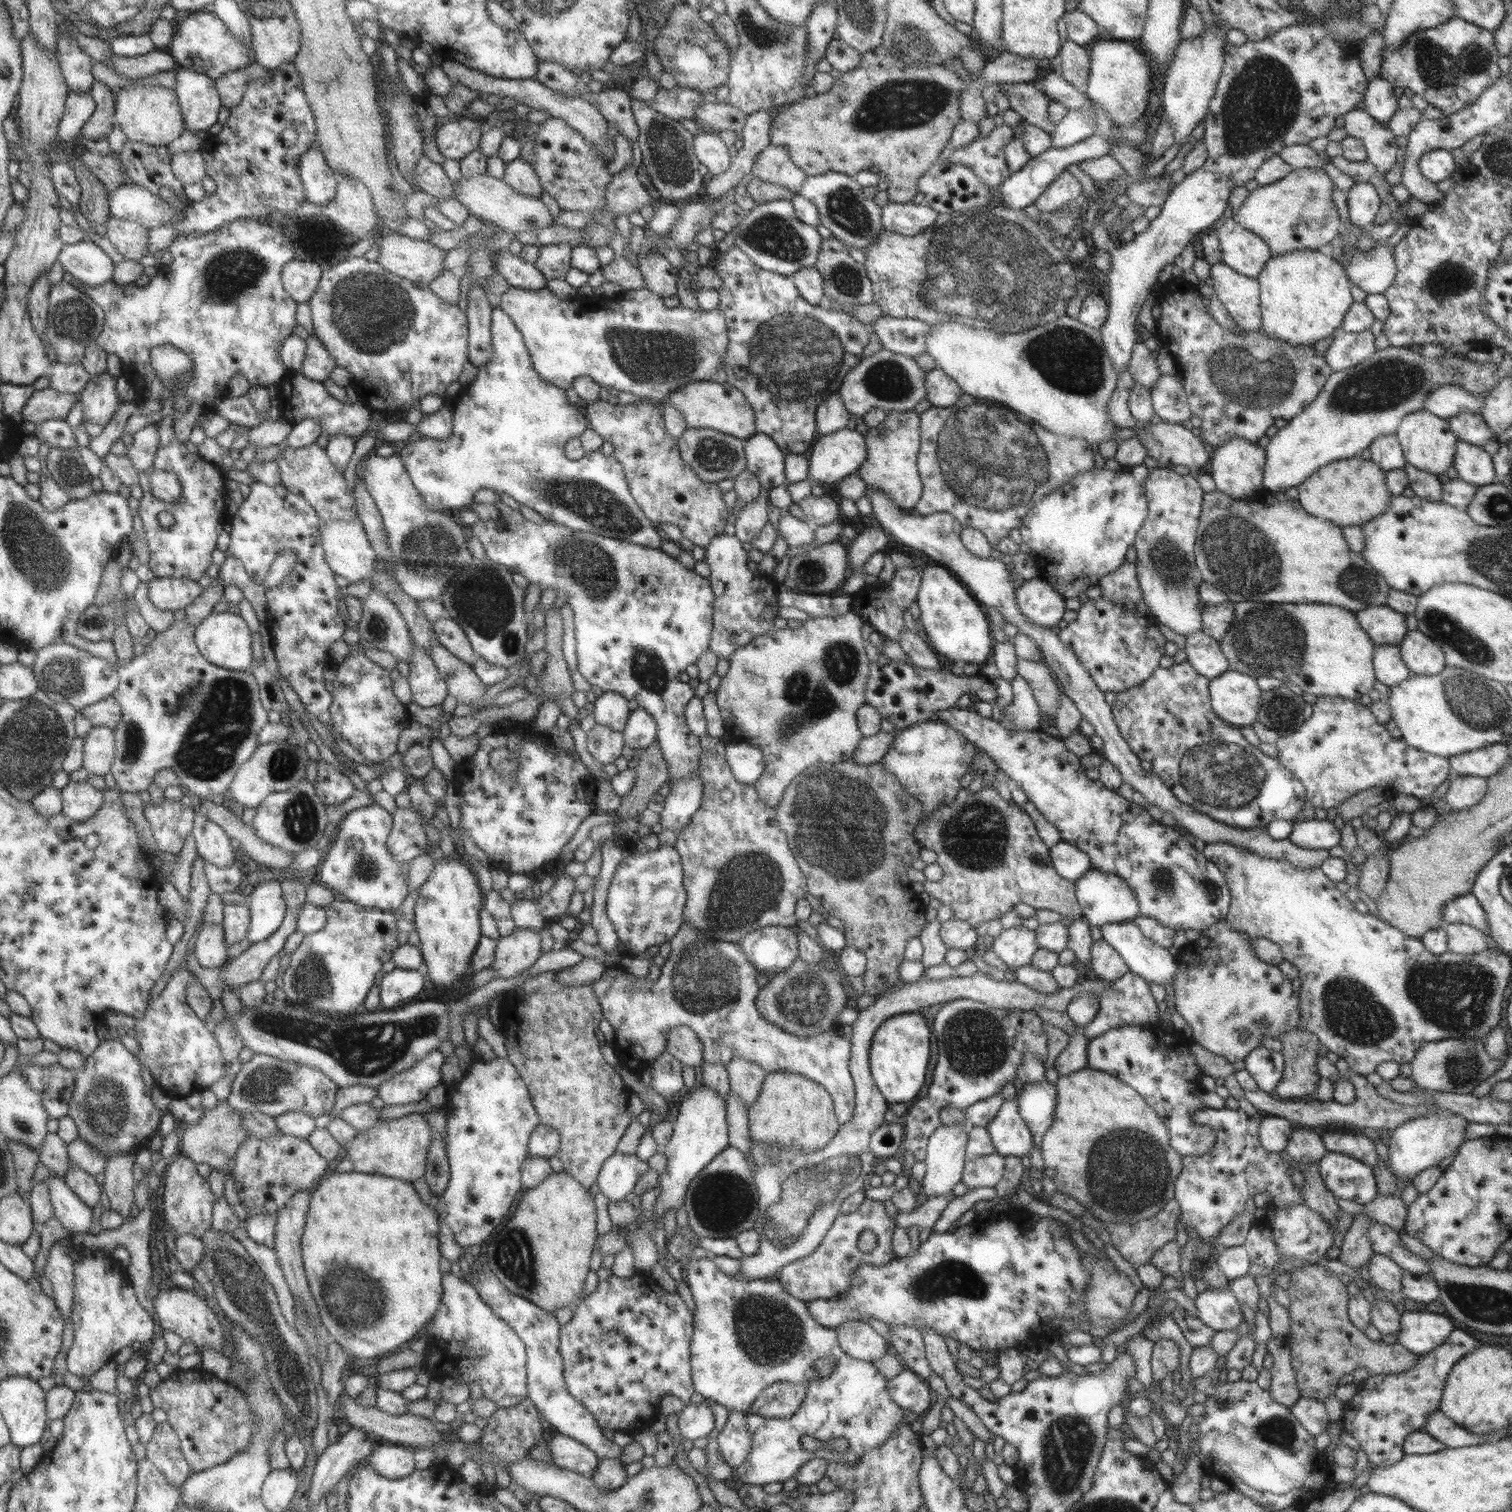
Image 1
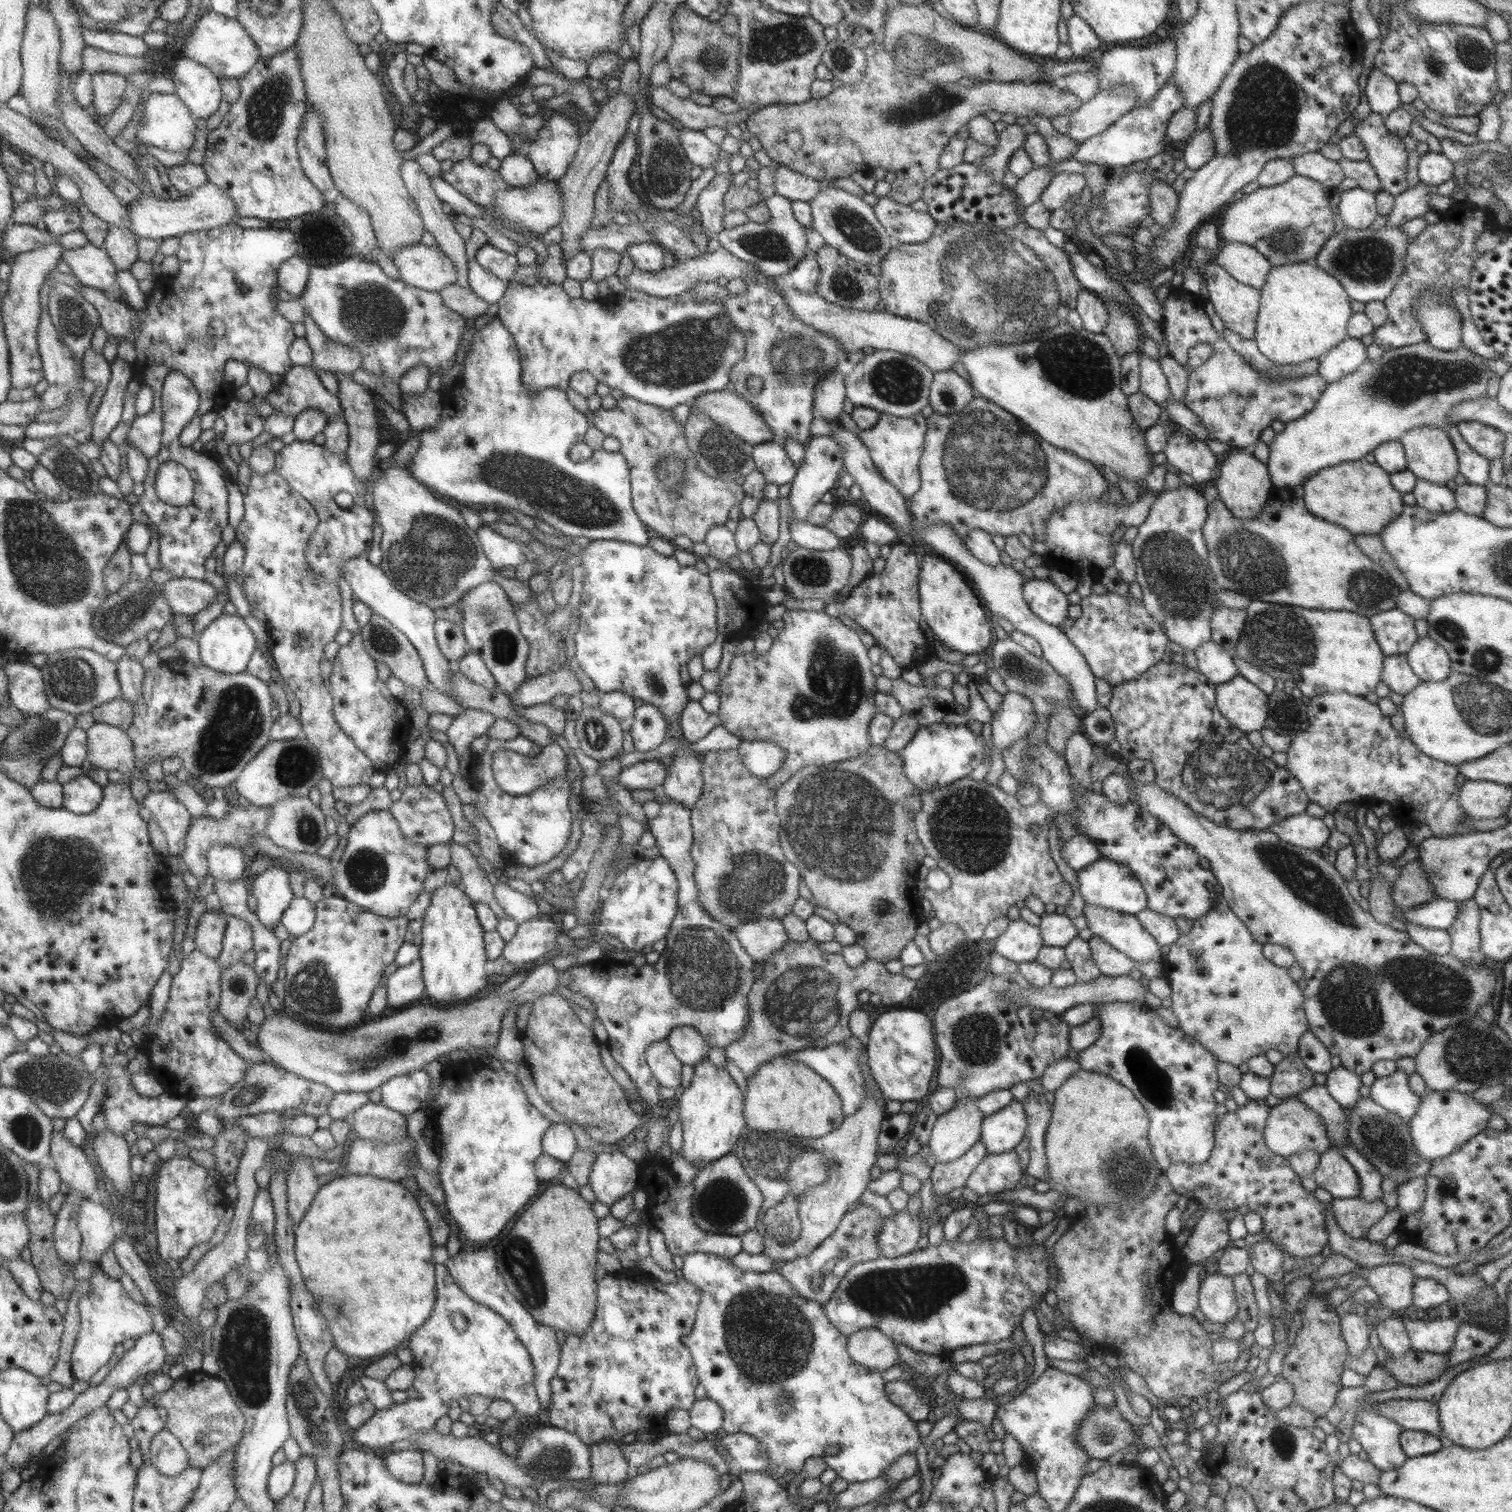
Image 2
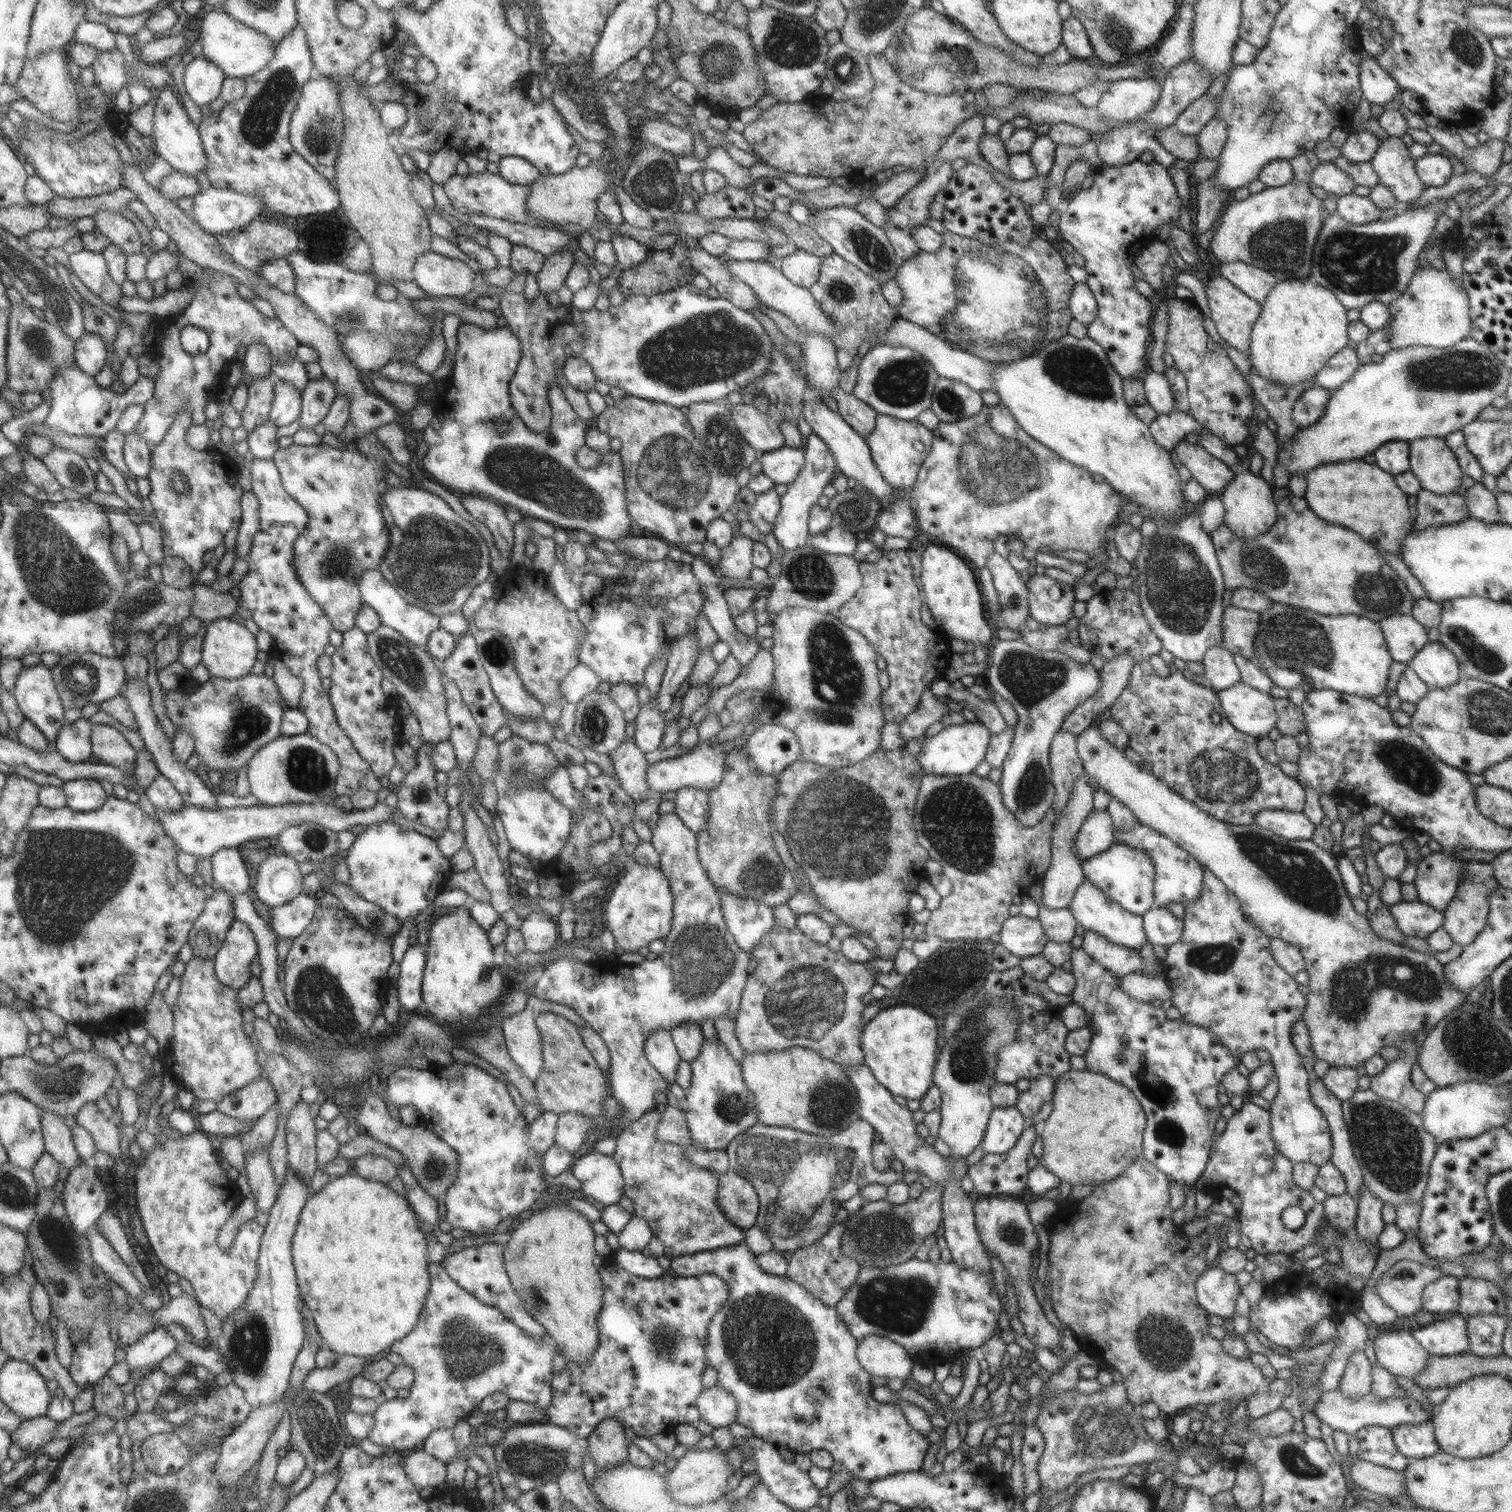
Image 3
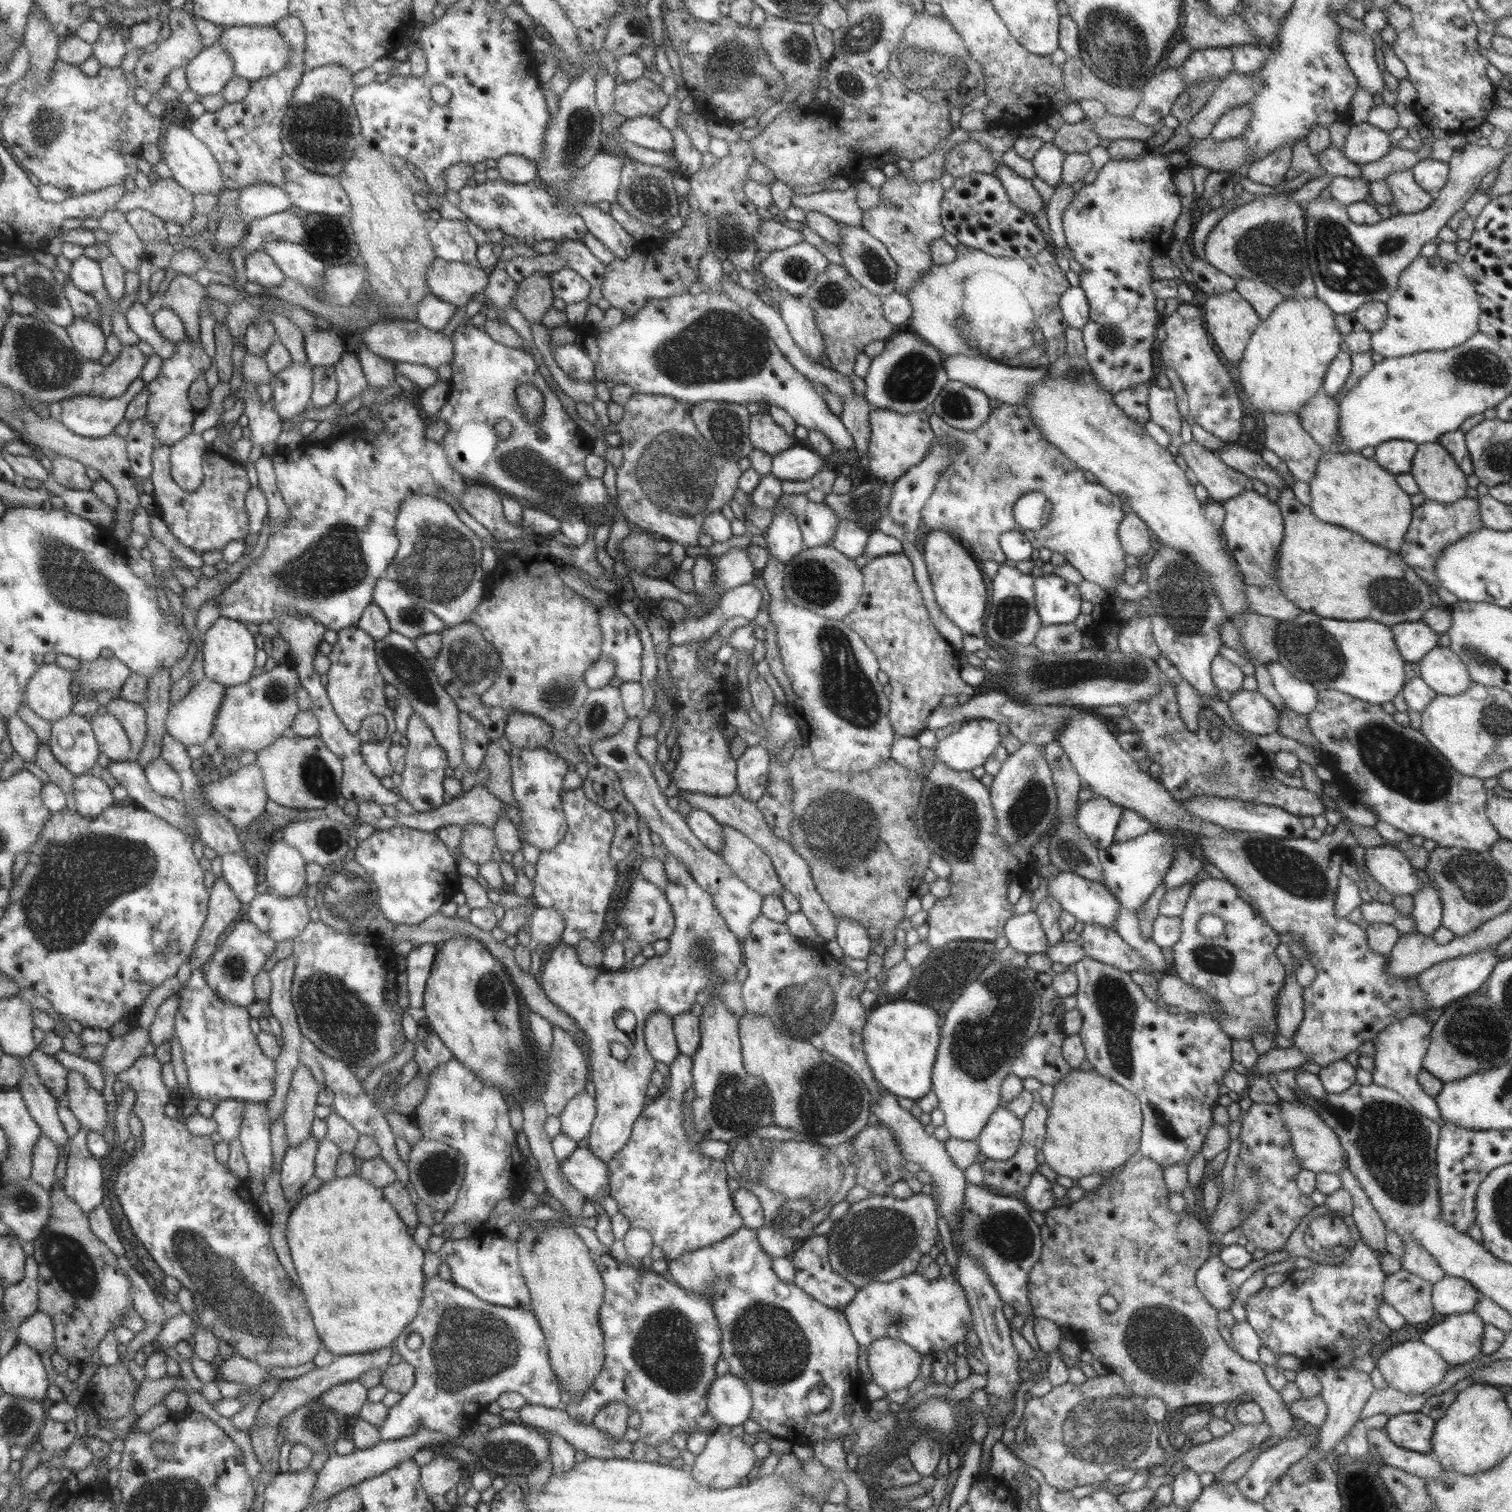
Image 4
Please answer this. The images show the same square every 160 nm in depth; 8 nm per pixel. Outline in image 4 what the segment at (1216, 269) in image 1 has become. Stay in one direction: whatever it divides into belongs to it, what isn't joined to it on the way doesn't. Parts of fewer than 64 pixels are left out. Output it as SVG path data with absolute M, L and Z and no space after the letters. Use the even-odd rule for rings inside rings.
M1235 291L1222 292L1221 294L1208 295L1201 307L1202 318L1205 319L1206 332L1213 339L1213 343L1219 348L1221 356L1227 359L1229 364L1238 363L1243 356L1244 348L1255 328L1260 324L1257 313L1250 304L1241 298Z

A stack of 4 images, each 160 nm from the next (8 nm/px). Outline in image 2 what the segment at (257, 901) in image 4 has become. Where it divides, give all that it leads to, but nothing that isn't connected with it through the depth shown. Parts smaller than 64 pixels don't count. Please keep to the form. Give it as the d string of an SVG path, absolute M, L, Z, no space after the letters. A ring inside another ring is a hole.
M293 897L278 922L281 922L291 936L296 937L311 928L314 918L314 902L305 897Z

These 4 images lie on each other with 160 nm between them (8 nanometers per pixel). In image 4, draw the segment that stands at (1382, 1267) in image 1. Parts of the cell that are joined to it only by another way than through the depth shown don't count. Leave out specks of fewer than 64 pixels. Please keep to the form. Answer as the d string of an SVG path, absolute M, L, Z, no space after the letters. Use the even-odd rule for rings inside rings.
M1400 1268L1386 1275L1382 1301L1390 1304L1410 1326L1427 1323L1435 1316L1431 1290L1432 1286L1420 1275Z

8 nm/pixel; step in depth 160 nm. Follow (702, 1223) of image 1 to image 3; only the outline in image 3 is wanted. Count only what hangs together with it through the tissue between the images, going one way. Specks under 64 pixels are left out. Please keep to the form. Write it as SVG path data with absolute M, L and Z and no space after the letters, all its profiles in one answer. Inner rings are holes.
M731 1170L719 1175L715 1204L729 1222L744 1232L756 1226L758 1197L748 1178Z

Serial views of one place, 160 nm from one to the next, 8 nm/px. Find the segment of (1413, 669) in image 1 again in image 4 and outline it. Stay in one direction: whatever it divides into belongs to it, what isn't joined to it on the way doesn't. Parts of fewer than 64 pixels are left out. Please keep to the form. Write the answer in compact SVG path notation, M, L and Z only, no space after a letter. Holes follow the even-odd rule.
M1436 646L1419 661L1419 677L1436 695L1455 696L1471 687L1471 676L1449 648Z

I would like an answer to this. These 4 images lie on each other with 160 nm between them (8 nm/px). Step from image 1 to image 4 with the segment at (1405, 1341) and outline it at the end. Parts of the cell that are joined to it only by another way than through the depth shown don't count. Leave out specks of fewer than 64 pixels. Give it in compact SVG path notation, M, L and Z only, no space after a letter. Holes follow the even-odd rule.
M1473 1310L1444 1315L1441 1322L1437 1322L1417 1337L1423 1344L1432 1348L1447 1364L1460 1365L1465 1362L1476 1360L1481 1354L1481 1339L1484 1329L1484 1322Z

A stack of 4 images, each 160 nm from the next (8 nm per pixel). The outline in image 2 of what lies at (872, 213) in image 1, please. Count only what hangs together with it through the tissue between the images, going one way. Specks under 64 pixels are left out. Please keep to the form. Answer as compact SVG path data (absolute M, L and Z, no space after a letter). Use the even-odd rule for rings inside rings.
M824 181L819 193L808 204L812 213L812 228L819 233L826 245L841 255L867 268L869 265L879 267L881 257L891 251L894 241L875 219L873 208L865 204L859 196L833 187L830 181Z

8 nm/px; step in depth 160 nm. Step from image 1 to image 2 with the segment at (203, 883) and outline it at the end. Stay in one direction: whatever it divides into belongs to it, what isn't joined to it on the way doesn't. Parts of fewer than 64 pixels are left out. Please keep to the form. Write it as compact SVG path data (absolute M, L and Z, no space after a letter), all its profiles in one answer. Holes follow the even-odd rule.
M231 805L224 808L223 814L219 818L207 818L207 816L197 816L191 822L185 833L185 850L181 857L188 868L188 872L197 881L202 881L208 872L206 854L214 844L227 844L233 847L241 847L250 842L250 834L262 834L267 827L267 819L271 815L271 808L250 805L242 808Z

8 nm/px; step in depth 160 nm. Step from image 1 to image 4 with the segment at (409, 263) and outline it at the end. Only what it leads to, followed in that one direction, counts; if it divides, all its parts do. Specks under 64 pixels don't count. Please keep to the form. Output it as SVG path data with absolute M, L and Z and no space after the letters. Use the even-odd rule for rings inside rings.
M433 259L427 269L425 284L429 293L453 306L465 306L476 293L487 286L488 274L472 263L447 262Z

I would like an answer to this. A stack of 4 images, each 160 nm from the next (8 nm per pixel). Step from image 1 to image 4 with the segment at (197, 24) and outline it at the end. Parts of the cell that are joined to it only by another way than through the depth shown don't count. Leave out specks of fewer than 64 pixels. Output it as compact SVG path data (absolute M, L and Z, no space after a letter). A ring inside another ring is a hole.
M227 25L215 42L222 46L234 62L237 76L248 81L257 81L264 76L277 74L290 63L292 50L290 44L273 25Z

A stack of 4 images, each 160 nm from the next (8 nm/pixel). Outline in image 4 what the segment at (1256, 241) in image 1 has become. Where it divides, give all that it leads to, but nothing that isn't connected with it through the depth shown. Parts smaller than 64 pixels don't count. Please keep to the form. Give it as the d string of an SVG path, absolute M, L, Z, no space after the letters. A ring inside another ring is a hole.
M1248 278L1237 280L1234 290L1250 304L1260 321L1267 319L1269 313L1284 299L1278 290L1268 284Z

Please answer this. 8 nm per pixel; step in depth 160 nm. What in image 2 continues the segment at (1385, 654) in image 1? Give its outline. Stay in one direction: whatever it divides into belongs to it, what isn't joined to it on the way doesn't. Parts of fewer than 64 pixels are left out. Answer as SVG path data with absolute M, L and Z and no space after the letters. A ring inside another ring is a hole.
M1384 656L1381 666L1381 682L1385 682L1391 692L1405 695L1422 681L1413 674L1408 666L1406 656Z

